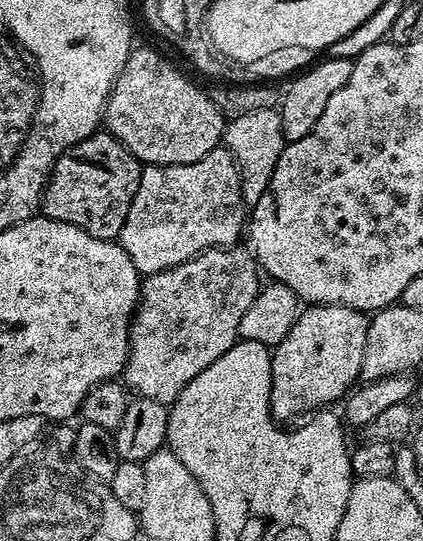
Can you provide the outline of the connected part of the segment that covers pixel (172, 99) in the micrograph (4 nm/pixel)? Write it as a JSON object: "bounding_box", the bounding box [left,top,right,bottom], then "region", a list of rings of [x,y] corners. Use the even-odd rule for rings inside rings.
{"bounding_box":[103,45,226,166],"region":[[[137,45],[129,54],[124,67],[112,85],[112,95],[104,108],[103,125],[107,133],[113,134],[128,153],[141,164],[150,166],[177,166],[200,162],[202,156],[217,149],[224,137],[226,117],[215,101],[209,97],[209,91],[195,86],[176,66],[171,66],[152,46]]]}

